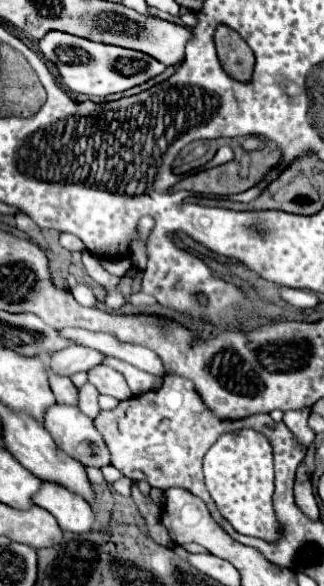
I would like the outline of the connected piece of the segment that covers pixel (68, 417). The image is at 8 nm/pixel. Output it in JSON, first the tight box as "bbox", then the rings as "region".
{"bbox":[44,405,110,469],"region":[[[52,405],[46,411],[44,417],[44,427],[50,431],[54,443],[72,459],[80,461],[86,467],[96,467],[102,469],[106,465],[110,465],[110,453],[108,453],[108,445],[104,441],[104,437],[100,437],[100,431],[94,427],[92,419],[86,417],[78,407],[68,407],[68,405]]]}

